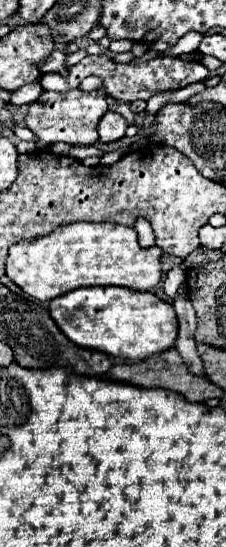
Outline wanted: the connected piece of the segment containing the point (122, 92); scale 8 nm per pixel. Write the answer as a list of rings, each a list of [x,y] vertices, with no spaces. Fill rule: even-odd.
[[[86,55],[80,63],[76,63],[74,67],[68,69],[68,77],[62,77],[58,73],[46,73],[40,77],[40,85],[44,89],[50,89],[50,91],[70,91],[70,89],[76,89],[88,75],[100,77],[104,81],[106,93],[110,97],[130,103],[132,99],[144,99],[146,101],[160,91],[176,91],[176,89],[182,89],[190,83],[204,81],[210,77],[210,71],[198,61],[182,61],[176,57],[158,57],[158,59],[152,59],[146,63],[120,65],[120,63],[112,63],[112,59],[108,59],[106,55],[98,55],[98,57]]]

